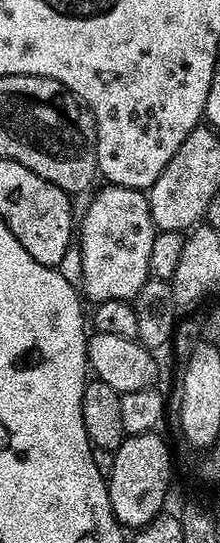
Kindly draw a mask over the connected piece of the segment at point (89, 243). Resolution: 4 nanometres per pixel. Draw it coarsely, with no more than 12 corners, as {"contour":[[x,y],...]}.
{"contour":[[103,185],[80,218],[81,287],[130,302],[156,227],[141,190]]}

